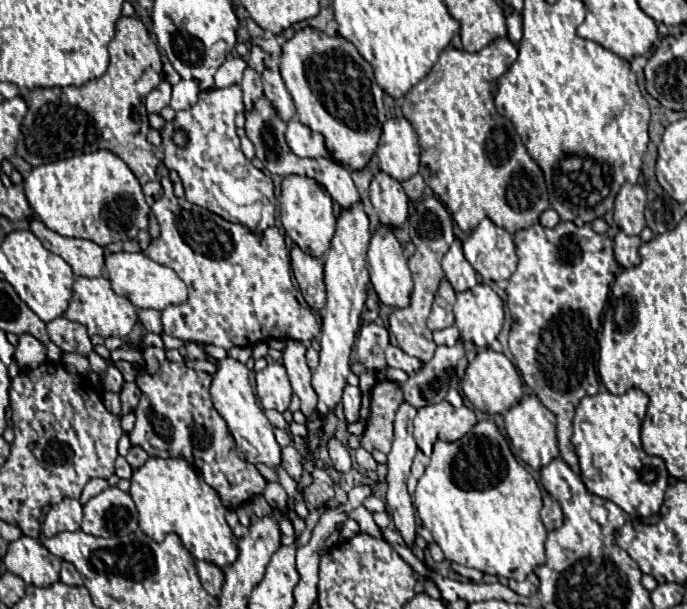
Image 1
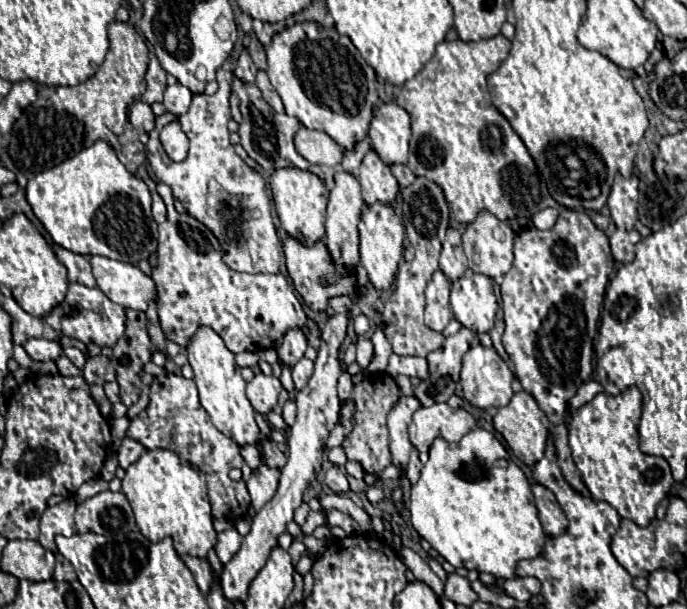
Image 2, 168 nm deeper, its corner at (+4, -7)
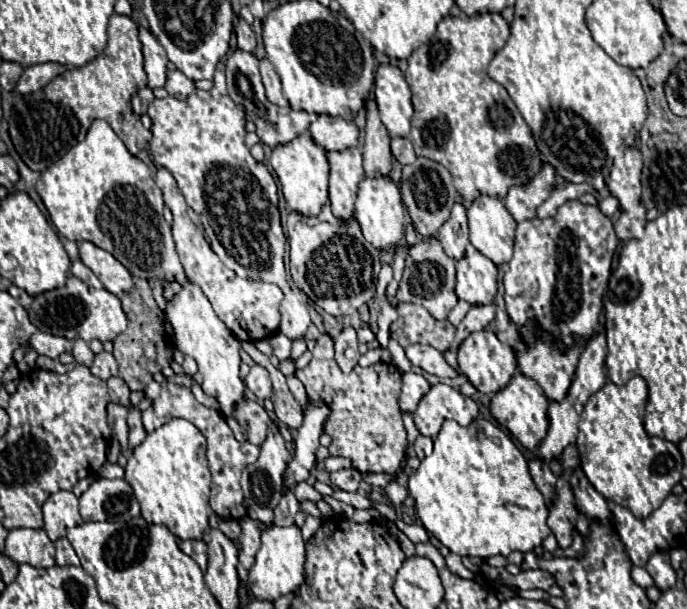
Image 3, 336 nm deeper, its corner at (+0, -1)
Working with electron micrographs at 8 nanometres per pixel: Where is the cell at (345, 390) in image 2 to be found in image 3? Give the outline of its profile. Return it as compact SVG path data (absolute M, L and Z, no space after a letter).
M346 326L340 336L334 340L336 344L336 362L344 372L350 372L360 358L358 352L358 338L356 338L356 330L352 326Z

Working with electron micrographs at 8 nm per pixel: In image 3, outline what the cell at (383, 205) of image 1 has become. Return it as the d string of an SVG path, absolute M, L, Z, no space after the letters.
M372 98L366 100L366 128L364 128L364 172L366 174L390 174L392 152L390 152L390 134L380 120L378 106Z

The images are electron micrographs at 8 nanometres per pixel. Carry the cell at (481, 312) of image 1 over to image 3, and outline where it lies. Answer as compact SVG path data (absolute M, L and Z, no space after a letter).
M468 244L464 258L456 262L456 296L468 304L492 302L496 296L496 264Z

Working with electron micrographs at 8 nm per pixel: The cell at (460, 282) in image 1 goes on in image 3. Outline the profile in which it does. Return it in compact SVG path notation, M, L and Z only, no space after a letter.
M460 202L454 204L450 218L440 226L438 240L448 256L456 260L464 256L468 244L468 222L466 222L466 208Z

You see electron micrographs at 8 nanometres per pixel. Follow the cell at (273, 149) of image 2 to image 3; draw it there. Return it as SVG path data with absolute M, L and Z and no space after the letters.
M234 50L230 52L228 60L226 60L226 82L228 82L228 94L230 98L244 108L246 116L256 124L256 134L260 136L260 142L268 144L270 148L290 142L292 138L296 138L296 128L308 128L310 126L310 114L300 110L292 110L292 108L280 108L268 102L266 94L264 94L264 86L260 80L260 72L258 72L258 58L250 52L244 50Z

